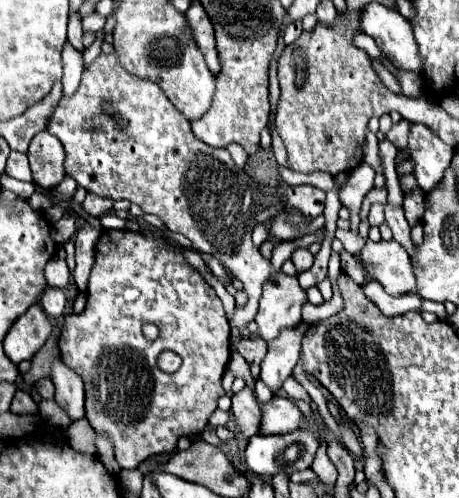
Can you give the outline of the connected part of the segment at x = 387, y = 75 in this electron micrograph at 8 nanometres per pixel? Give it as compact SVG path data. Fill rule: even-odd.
M372 59L372 65L384 85L392 92L400 95L402 91L397 79L378 60Z

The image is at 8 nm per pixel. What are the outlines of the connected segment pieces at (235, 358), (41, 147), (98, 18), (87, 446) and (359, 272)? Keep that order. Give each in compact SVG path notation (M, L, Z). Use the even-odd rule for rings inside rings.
M232 353L232 357L230 357L230 363L228 363L228 367L234 371L234 375L236 377L242 377L248 385L252 385L252 375L250 375L250 369L248 369L248 363L238 355L238 353Z
M48 131L34 135L34 139L30 141L28 159L34 183L44 191L50 191L64 179L64 147Z
M96 11L94 13L90 13L90 15L86 15L84 19L82 19L82 27L84 27L84 31L100 31L102 27L104 27L104 23L106 23L106 17L102 17L102 15L98 15Z
M88 419L74 421L68 427L66 437L68 437L68 443L70 443L70 447L74 451L82 451L82 453L88 453L88 455L96 453L96 447L94 447L94 429L90 427Z
M346 251L340 253L341 269L358 285L365 283L365 270L355 255Z

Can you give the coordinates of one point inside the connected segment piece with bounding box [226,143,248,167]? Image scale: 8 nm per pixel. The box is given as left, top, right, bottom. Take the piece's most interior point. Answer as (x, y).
(238, 154)

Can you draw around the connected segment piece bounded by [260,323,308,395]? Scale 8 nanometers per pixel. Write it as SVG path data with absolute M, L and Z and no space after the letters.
M300 323L292 331L282 331L280 337L268 345L268 355L264 357L260 379L270 387L274 395L292 375L292 369L300 357L300 341L306 329L308 325Z

